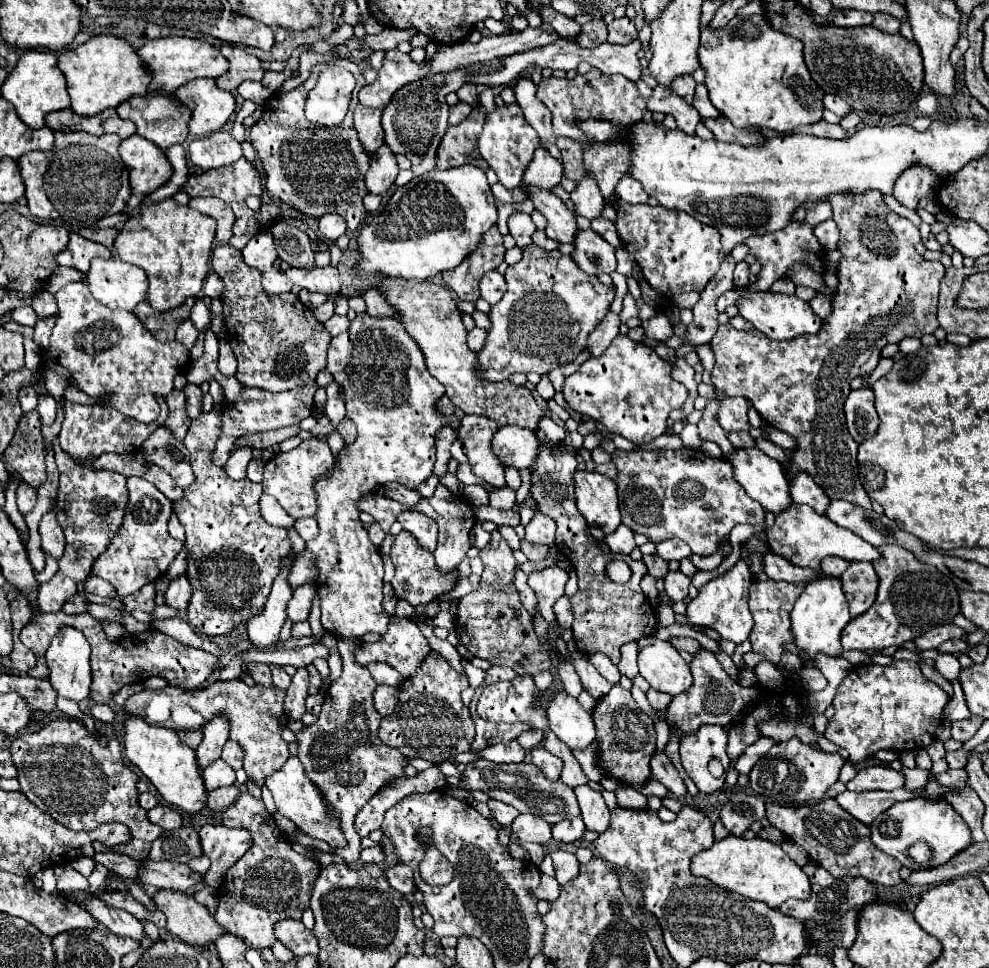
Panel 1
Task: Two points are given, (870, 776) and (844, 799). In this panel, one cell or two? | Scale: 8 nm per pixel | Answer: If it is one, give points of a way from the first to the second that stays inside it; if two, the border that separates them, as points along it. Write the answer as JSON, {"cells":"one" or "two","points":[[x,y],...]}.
{"cells":"two","points":[[847,790],[854,791],[855,793],[862,793],[865,791],[874,790],[894,791],[895,789],[904,787]]}

